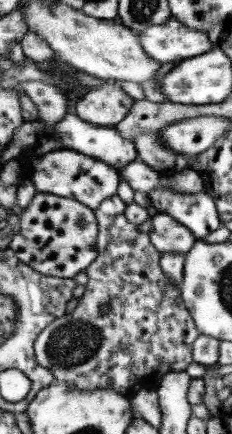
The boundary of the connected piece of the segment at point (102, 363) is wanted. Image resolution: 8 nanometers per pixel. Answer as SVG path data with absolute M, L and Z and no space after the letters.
M111 195L93 211L97 221L97 257L85 269L85 293L79 297L71 313L49 323L33 343L35 361L53 371L53 381L67 383L79 391L113 389L125 397L133 397L141 389L155 389L163 375L171 371L185 371L193 361L191 347L201 335L191 313L181 301L181 289L171 285L171 279L159 267L159 251L149 243L147 233L139 233L135 225L125 219L125 203Z

